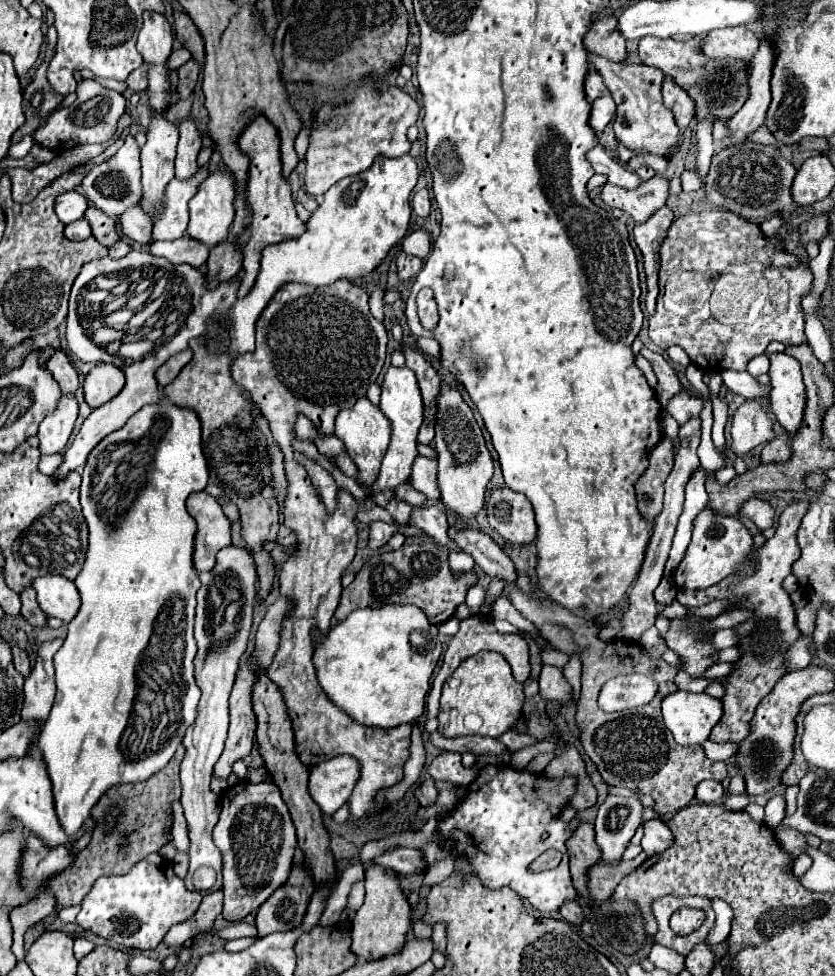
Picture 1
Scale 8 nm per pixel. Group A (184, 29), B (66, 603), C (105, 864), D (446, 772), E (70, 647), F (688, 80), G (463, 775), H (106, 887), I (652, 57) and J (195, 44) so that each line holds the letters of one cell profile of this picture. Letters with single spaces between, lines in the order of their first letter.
A J
B
C
D G
E
F I
H

